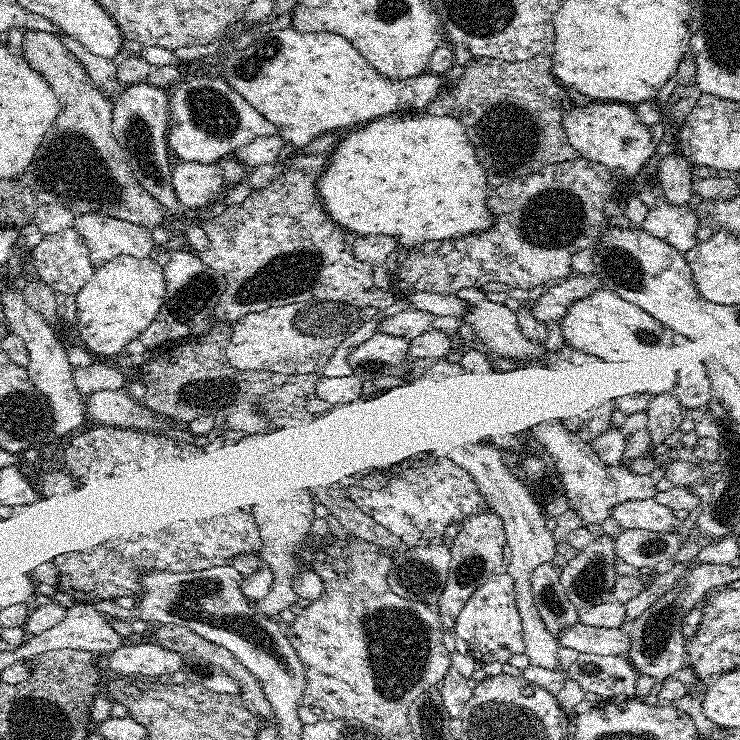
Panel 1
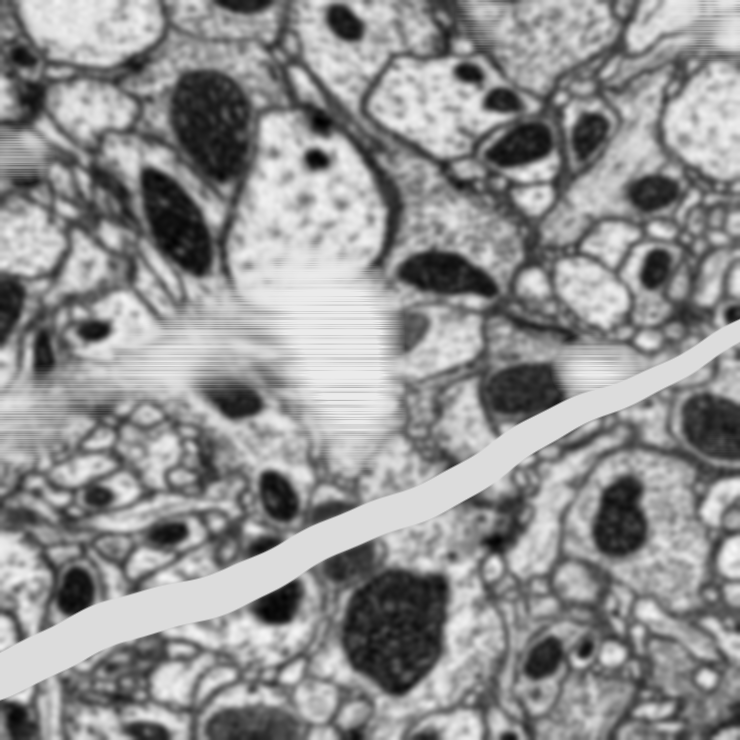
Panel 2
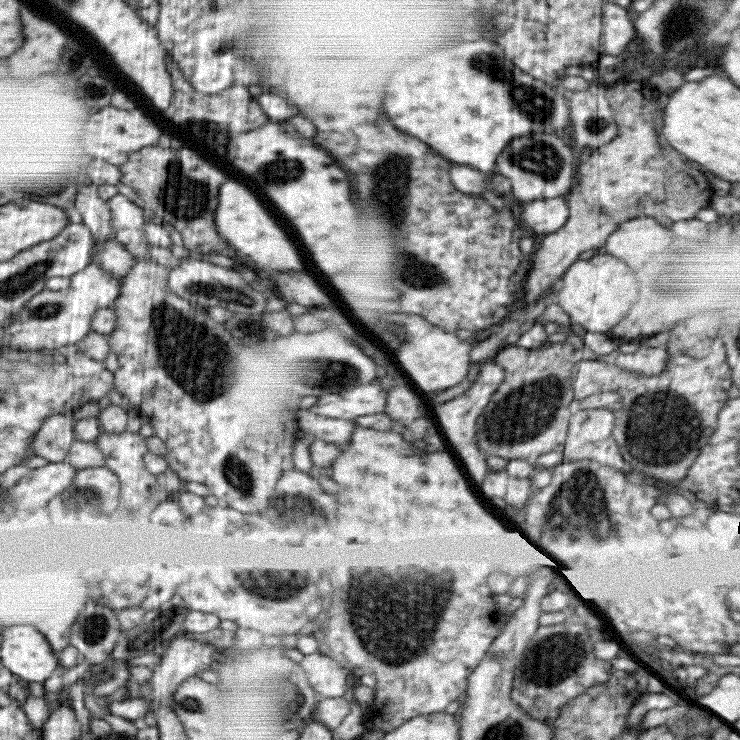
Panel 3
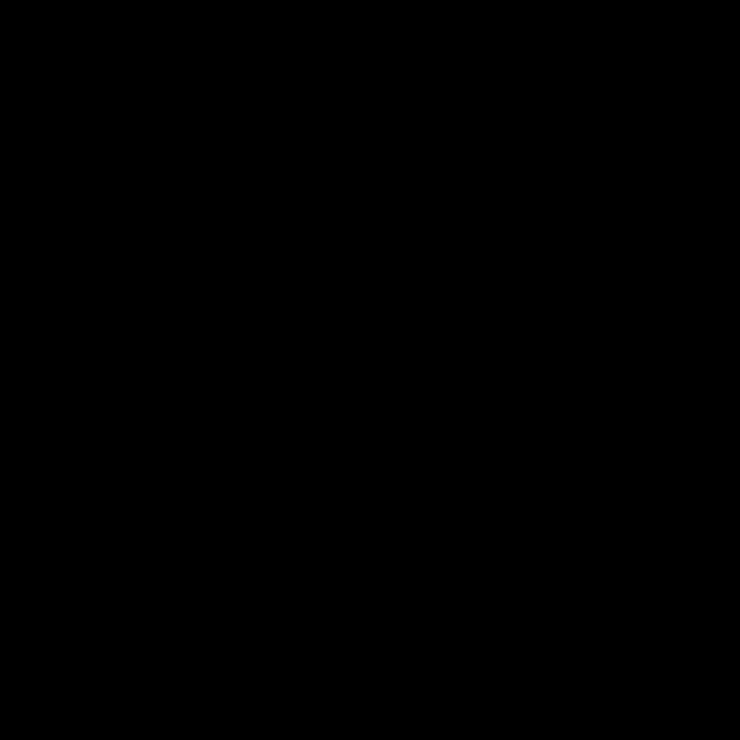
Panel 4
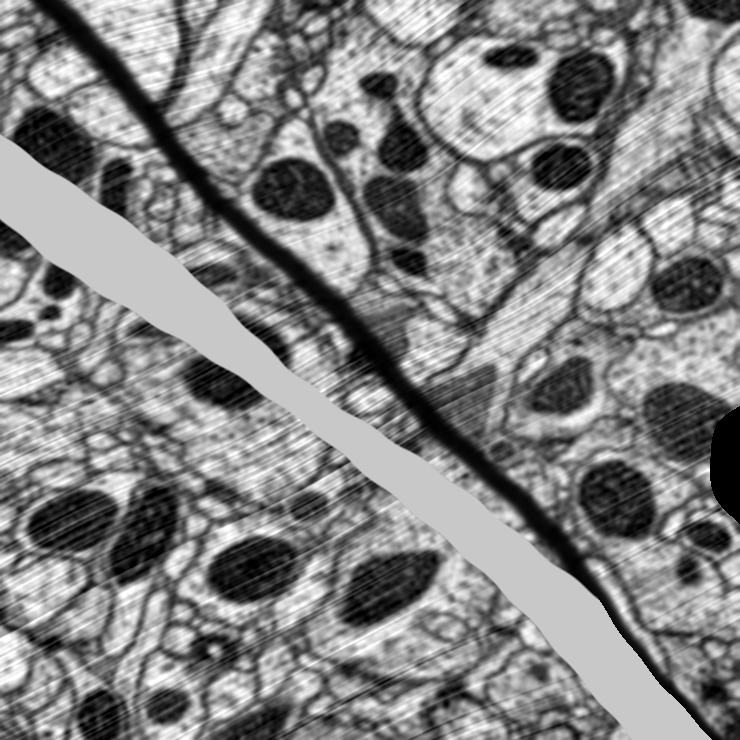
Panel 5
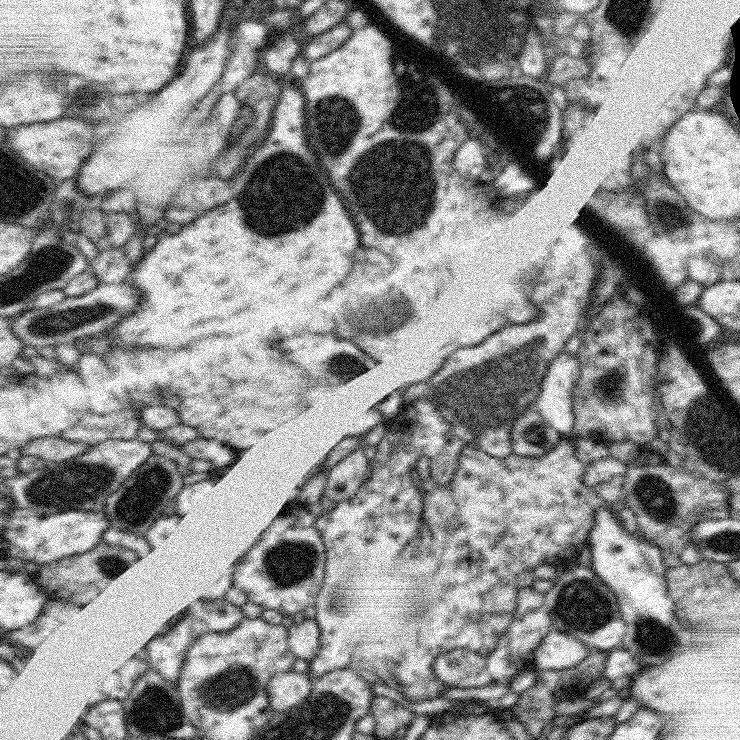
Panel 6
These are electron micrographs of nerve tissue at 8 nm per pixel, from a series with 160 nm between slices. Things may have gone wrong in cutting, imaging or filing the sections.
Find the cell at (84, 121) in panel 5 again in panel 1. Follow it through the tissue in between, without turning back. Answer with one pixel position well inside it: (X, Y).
(613, 136)

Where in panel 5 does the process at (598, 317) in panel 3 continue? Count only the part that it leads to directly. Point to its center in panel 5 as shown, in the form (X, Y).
(621, 266)

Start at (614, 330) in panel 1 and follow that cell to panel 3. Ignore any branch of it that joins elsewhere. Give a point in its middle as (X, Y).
(48, 318)

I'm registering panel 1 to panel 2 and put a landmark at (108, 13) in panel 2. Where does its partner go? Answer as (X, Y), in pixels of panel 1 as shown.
(593, 45)

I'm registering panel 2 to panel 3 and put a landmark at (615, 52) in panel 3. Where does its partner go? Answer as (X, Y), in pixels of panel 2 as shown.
(620, 39)

